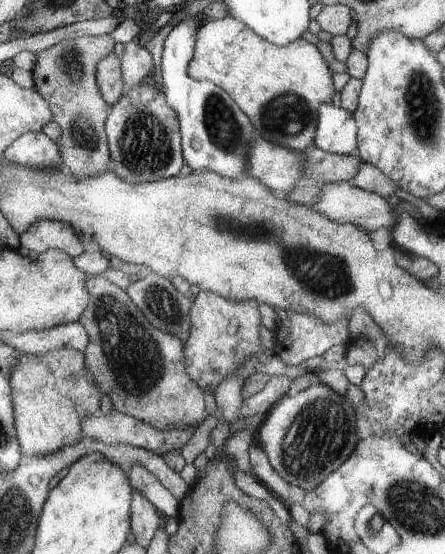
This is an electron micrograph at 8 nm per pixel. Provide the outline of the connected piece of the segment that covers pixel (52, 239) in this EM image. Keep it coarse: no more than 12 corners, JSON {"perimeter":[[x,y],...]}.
{"perimeter":[[51,219],[19,235],[19,249],[41,255],[55,249],[75,259],[83,237],[69,223]]}

